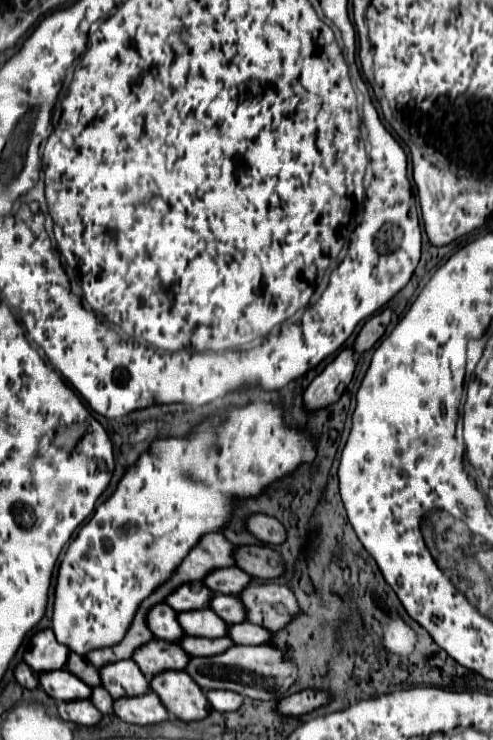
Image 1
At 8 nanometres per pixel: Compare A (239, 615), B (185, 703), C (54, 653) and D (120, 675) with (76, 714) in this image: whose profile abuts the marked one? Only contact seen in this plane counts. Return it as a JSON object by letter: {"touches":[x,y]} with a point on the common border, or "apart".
{"A":"apart","B":"apart","C":"apart","D":"apart"}

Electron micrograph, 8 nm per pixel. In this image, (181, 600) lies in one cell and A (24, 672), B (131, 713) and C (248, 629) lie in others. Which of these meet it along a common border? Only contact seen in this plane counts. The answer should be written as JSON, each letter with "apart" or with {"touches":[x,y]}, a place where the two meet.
{"A":"apart","B":"apart","C":"apart"}

